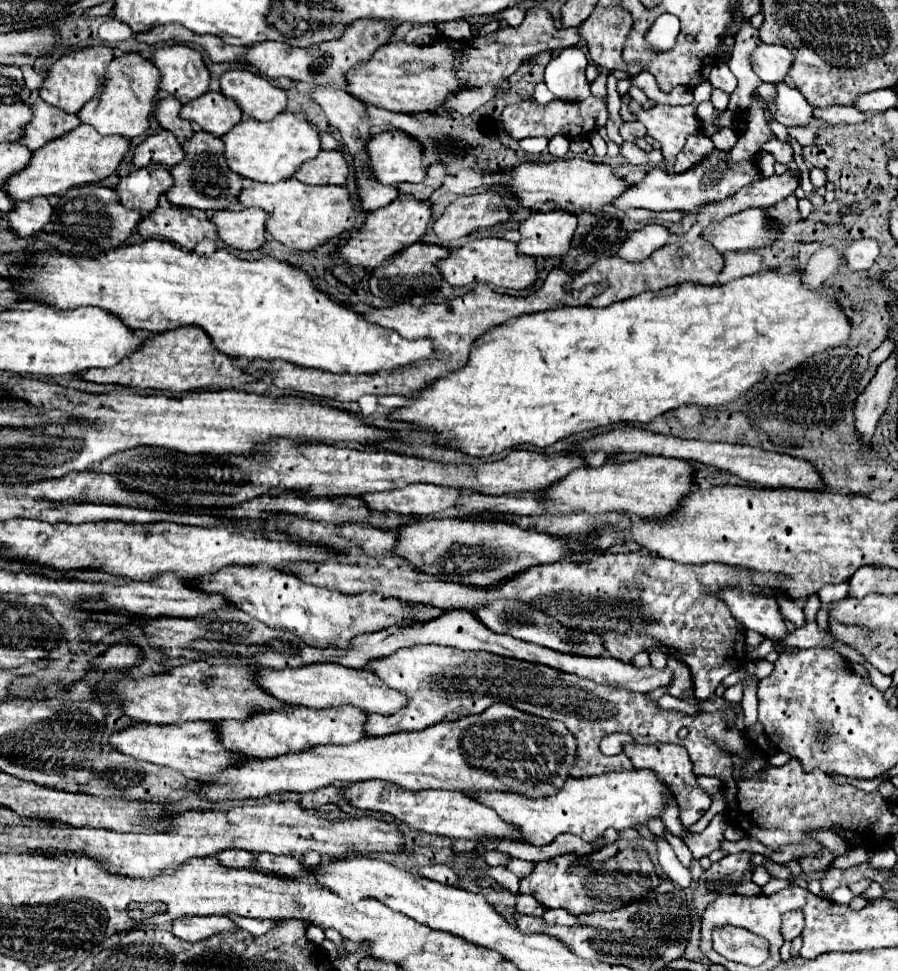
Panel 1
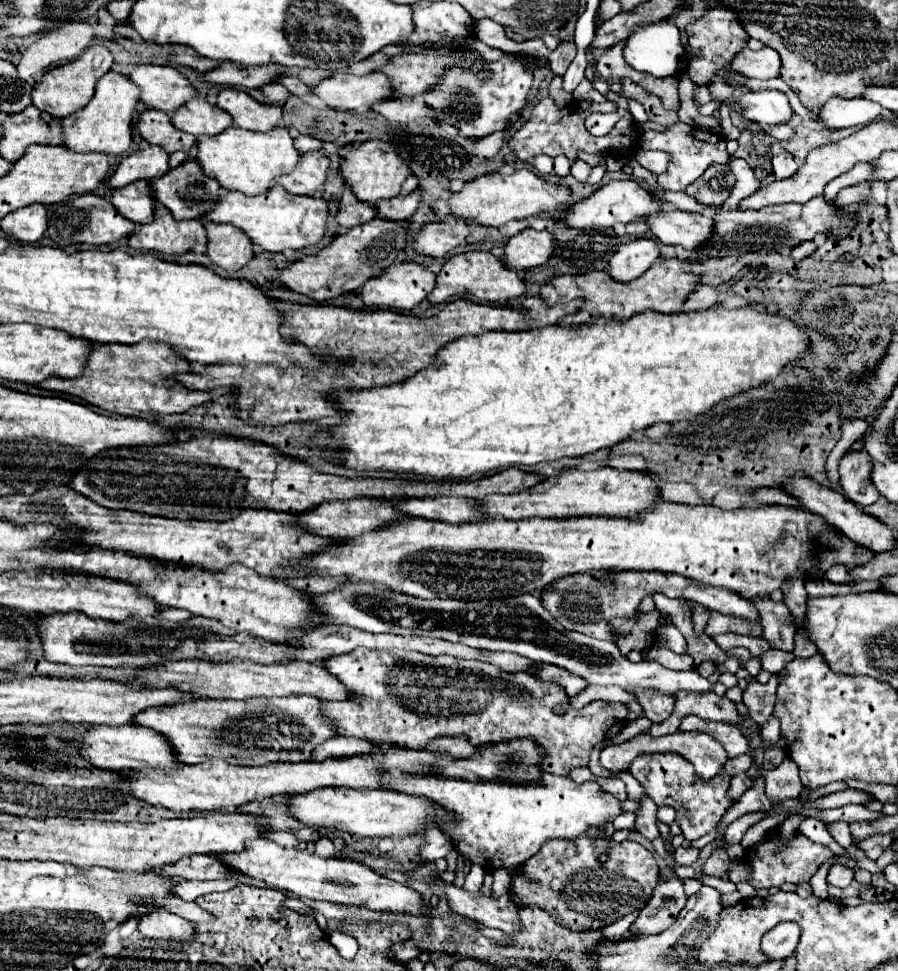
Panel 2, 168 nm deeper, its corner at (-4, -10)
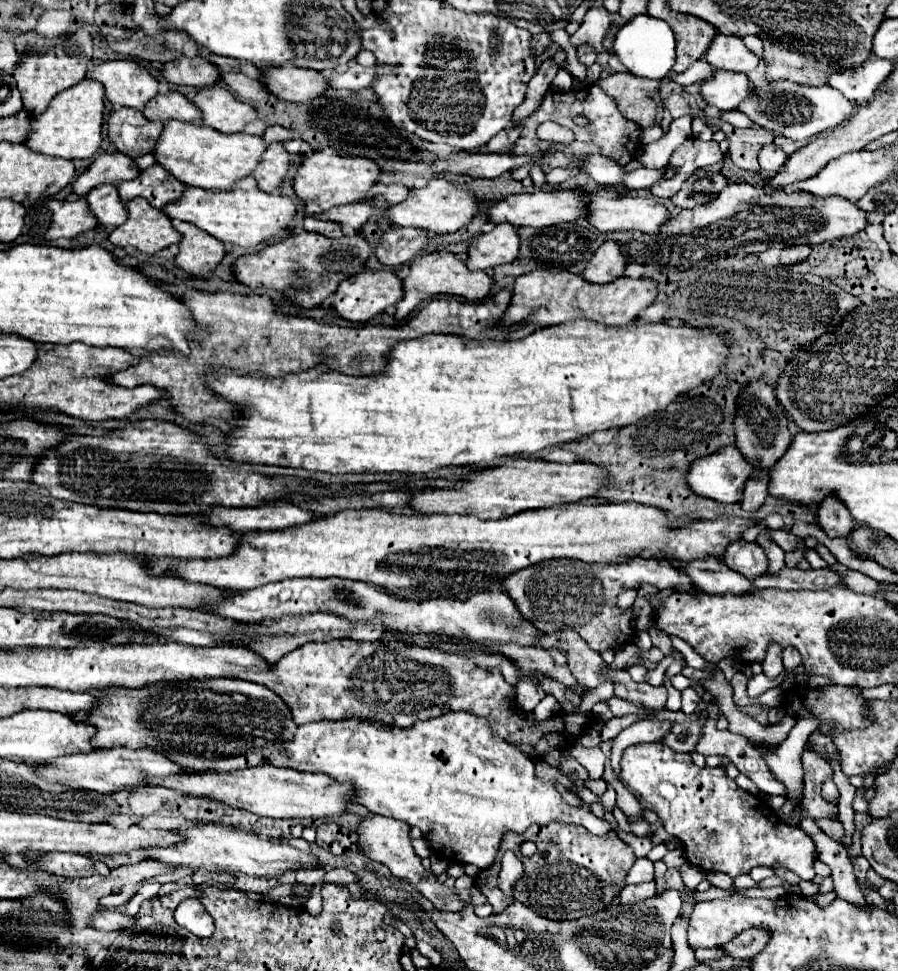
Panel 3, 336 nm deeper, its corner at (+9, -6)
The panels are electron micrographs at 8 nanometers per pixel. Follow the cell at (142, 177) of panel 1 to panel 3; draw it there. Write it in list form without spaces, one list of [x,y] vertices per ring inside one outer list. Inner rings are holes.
[[[101,184],[93,188],[85,198],[101,226],[121,226],[129,216],[115,184]]]

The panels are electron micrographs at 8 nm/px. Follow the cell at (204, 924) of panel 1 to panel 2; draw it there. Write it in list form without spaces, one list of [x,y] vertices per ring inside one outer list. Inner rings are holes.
[[[156,910],[138,922],[138,930],[152,940],[178,940],[186,942],[194,934],[194,926],[166,910]]]

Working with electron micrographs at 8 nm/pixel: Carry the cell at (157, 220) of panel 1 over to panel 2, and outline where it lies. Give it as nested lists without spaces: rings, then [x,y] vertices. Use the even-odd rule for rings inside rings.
[[[154,206],[154,220],[140,226],[130,236],[134,250],[158,250],[164,254],[184,254],[196,244],[206,244],[206,230],[200,220],[174,220],[166,206]]]

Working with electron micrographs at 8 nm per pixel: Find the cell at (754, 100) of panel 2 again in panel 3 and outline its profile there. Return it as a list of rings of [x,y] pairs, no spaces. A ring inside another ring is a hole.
[[[715,70],[713,76],[701,84],[701,94],[707,104],[721,112],[731,112],[753,94],[753,86],[749,86],[745,74]]]

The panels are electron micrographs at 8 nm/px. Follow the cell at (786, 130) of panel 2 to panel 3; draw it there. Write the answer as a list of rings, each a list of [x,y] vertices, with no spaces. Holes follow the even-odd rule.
[[[727,112],[727,114],[721,114],[721,118],[723,120],[727,120],[729,124],[733,124],[733,126],[737,126],[737,128],[759,128],[751,118],[747,118],[747,114],[743,114],[743,112]]]

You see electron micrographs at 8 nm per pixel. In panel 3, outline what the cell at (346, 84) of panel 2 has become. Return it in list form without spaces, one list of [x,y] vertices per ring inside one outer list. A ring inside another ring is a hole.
[[[289,62],[279,66],[267,66],[263,82],[277,98],[299,104],[325,96],[325,92],[329,90],[329,80],[323,74],[311,68],[297,68]]]

